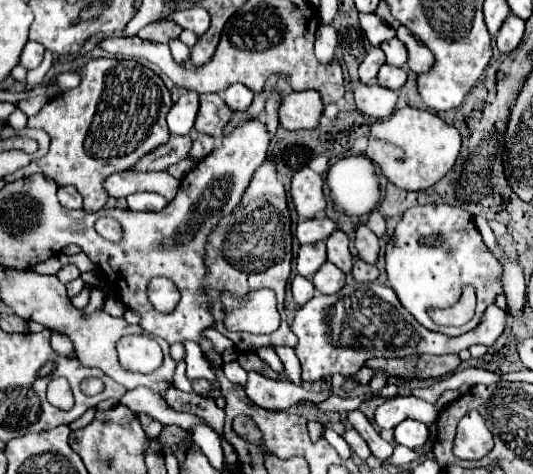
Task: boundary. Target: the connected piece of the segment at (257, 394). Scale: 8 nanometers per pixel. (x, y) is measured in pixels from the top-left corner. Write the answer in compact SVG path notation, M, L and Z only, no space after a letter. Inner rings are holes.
M249 371L247 375L247 397L265 409L281 411L287 409L299 401L323 401L327 399L327 391L315 393L311 389L305 389L301 385L295 385L291 381L275 381L269 379L257 371Z

